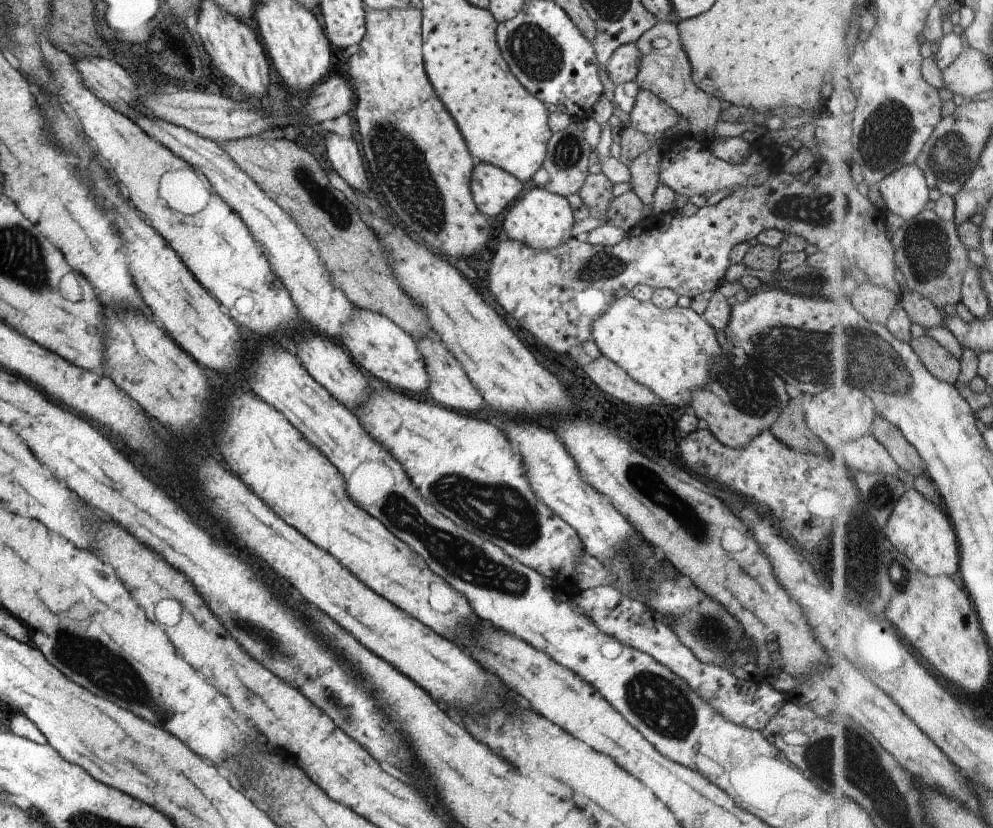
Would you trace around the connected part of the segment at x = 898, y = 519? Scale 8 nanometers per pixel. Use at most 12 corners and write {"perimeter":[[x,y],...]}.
{"perimeter":[[918,488],[885,531],[928,574],[962,568],[954,520]]}

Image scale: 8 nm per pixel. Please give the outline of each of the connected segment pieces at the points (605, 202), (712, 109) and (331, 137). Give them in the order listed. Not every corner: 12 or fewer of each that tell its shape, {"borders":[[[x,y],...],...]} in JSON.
{"borders":[[[604,172],[589,174],[579,190],[592,217],[608,218],[614,183]],[[657,22],[635,45],[635,83],[711,140],[723,110],[701,93],[677,24]],[[328,132],[334,170],[354,188],[368,190],[354,138]]]}

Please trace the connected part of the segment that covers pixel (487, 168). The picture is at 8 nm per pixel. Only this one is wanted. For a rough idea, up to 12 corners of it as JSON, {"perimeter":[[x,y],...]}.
{"perimeter":[[476,161],[470,188],[493,218],[521,195],[522,181]]}

